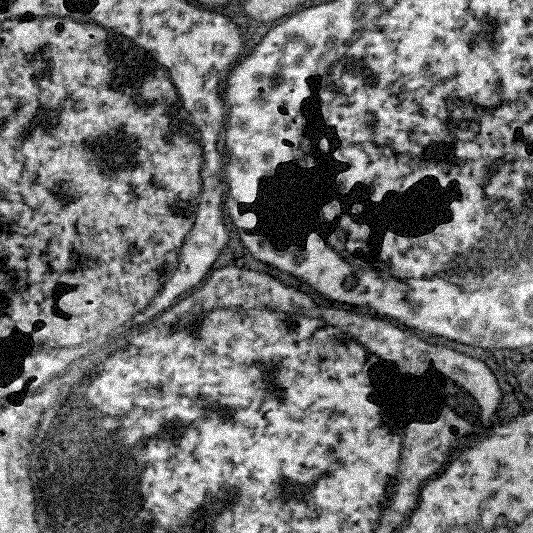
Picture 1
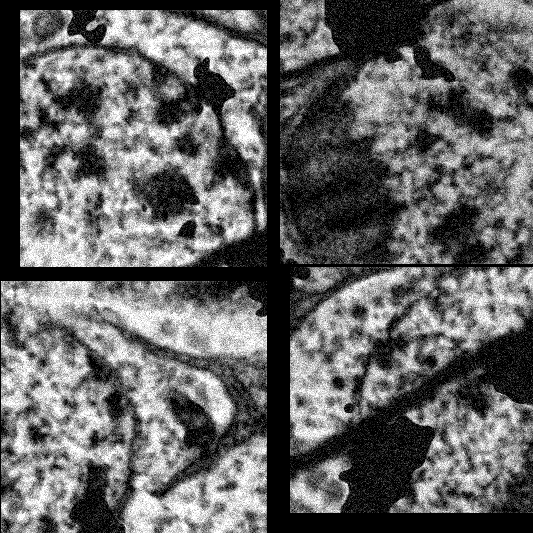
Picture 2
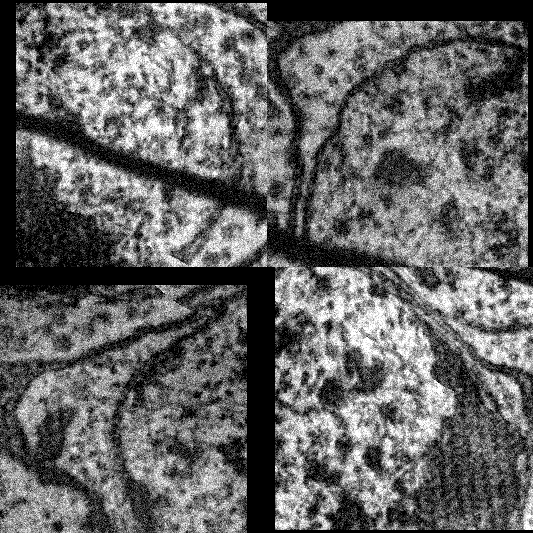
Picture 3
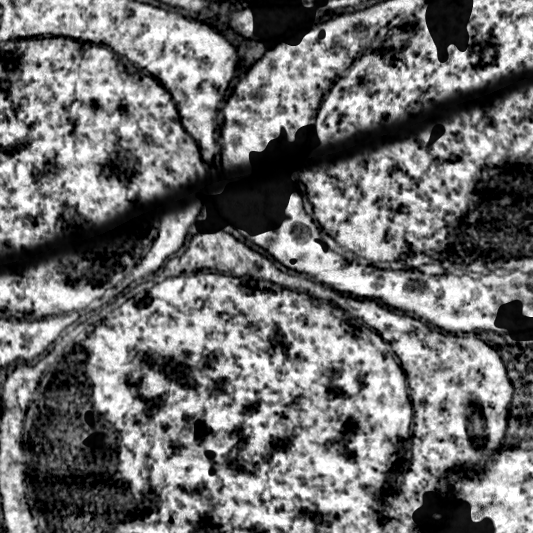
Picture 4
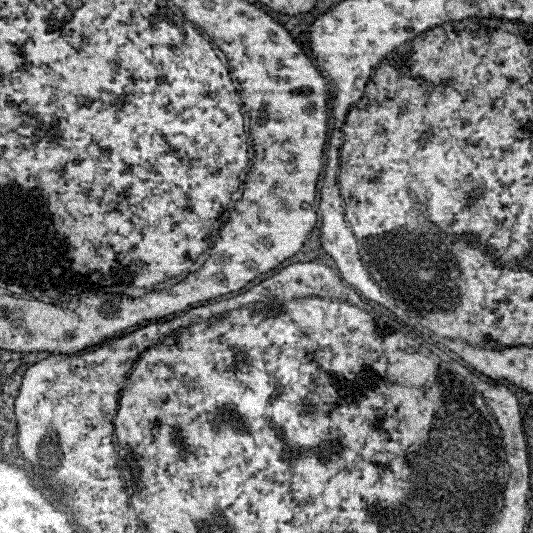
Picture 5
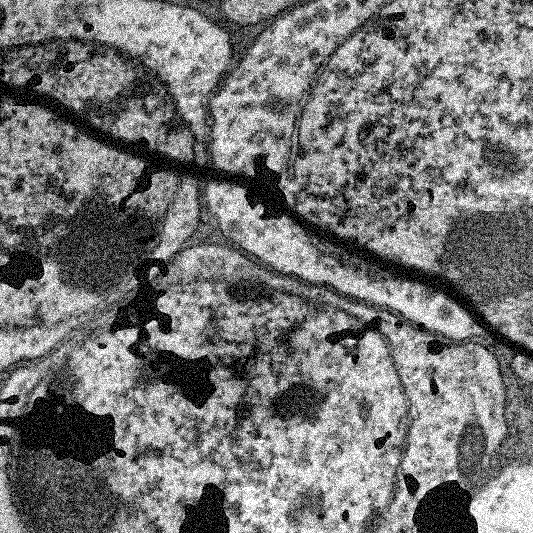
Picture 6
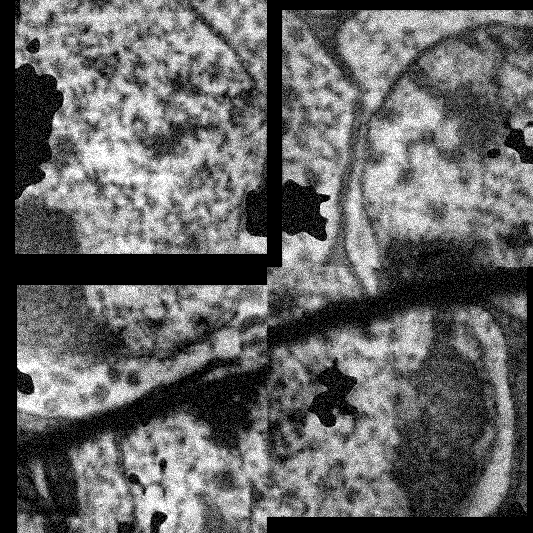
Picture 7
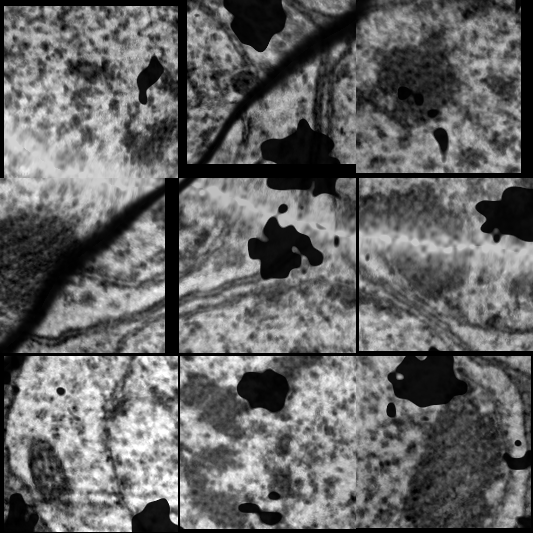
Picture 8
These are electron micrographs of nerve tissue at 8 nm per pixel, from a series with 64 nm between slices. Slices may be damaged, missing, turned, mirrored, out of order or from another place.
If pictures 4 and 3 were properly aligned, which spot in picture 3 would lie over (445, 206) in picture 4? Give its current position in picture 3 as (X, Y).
(86, 207)

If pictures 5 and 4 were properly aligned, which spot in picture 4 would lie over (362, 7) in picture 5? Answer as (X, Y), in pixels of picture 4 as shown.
(177, 26)

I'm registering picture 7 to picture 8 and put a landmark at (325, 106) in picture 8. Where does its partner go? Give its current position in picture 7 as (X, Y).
(362, 148)

